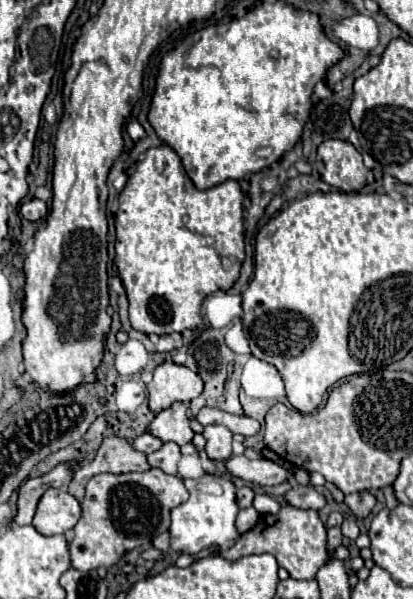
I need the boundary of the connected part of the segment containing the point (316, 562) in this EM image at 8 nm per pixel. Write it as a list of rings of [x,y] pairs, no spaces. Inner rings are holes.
[[[284,504],[278,514],[260,516],[256,526],[252,530],[248,530],[246,534],[242,534],[230,550],[221,550],[216,545],[212,545],[209,549],[218,550],[228,560],[236,560],[236,558],[248,556],[248,554],[266,554],[268,552],[276,558],[280,568],[288,570],[290,578],[294,578],[294,580],[312,580],[316,576],[316,572],[328,560],[326,528],[324,528],[322,520],[318,518],[318,512],[290,508],[288,504]]]

